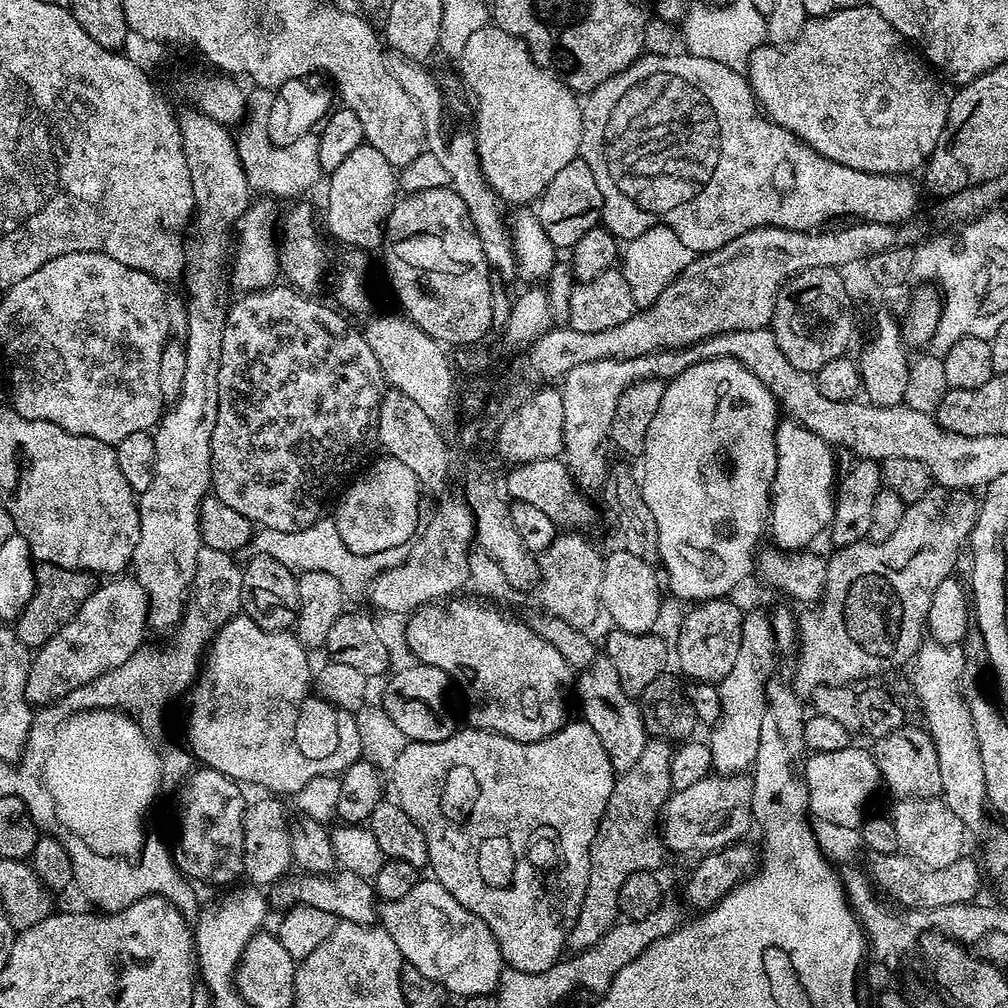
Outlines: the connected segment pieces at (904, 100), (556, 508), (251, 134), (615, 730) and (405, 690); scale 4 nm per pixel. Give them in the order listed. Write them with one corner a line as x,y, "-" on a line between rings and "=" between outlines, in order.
866,2
862,6
850,6
849,8
836,8
829,16
813,16
806,22
802,34
794,43
787,48
773,48
761,46
750,54
746,75
752,92
756,95
756,103
760,105
760,111
767,119
773,120
778,126
790,130
806,146
810,146
818,154
838,162
842,166
850,166
850,170
866,170
870,174
886,174
887,176
898,176
901,174
912,174
923,169
932,156
934,146
938,146
938,138
942,138
942,126
946,126
946,114
948,113
949,97
944,96
942,89
936,85
936,80
928,76
930,68
927,63
910,47
909,41
900,35
871,3
=
563,459
535,460
517,464
507,470
508,477
502,480
503,491
515,503
535,506
537,510
542,510
542,514
546,514
546,518
550,518
550,522
554,522
557,529
576,530
581,527
579,524
588,524
595,518
596,512
592,509
591,502
584,497
587,495
570,474
=
257,87
255,91
256,93
253,91
250,96
250,115
239,125
240,133
237,131
234,136
240,161
246,170
248,187
253,193
263,194
268,198
303,197
300,196
303,192
310,191
326,176
326,173
320,169
318,148
291,148
290,145
272,145
270,148
264,148
264,144
271,142
267,134
267,114
274,92
271,88
262,87
=
597,655
581,676
584,677
581,680
579,677
574,684
575,699
576,696
580,699
579,715
587,724
594,726
594,734
598,734
598,742
602,742
606,749
614,771
619,774
630,770
650,739
644,731
639,703
622,690
622,682
618,682
618,674
608,656
=
414,662
408,669
393,671
386,681
384,710
409,742
442,742
457,731
458,724
452,721
452,712
444,701
450,677
438,666

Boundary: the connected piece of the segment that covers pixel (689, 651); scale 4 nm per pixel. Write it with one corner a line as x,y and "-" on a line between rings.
732,598
705,600
689,608
692,609
685,614
680,624
676,644
674,640
675,663
676,660
680,663
679,671
685,677
688,675
689,681
719,685
720,680
730,674
734,661
738,659
738,650
742,646
744,612

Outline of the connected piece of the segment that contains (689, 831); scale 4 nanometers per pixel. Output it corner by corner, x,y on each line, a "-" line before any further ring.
710,774
702,782
694,782
687,790
673,792
664,803
658,821
660,839
672,852
707,854
729,844
743,841
748,827
753,827
752,799
754,786
748,774

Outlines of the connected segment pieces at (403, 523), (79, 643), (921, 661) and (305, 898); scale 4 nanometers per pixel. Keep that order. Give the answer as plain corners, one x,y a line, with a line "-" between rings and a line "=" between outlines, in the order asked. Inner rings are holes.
384,454
381,457
381,460
373,459
343,489
344,497
336,504
336,529
342,542
346,542
354,554
378,554
382,550
405,547
417,535
422,524
422,489
414,470
393,456
=
120,574
109,580
112,581
101,588
100,585
93,587
90,598
82,602
78,614
74,614
70,622
55,629
41,648
35,649
32,669
26,682
26,698
29,704
43,706
60,699
78,686
88,684
94,678
106,674
111,668
117,668
145,643
144,632
146,633
148,628
148,595
144,593
143,586
128,574
=
928,638
916,651
911,668
912,688
924,711
923,723
938,750
938,771
942,773
940,796
944,804
950,806
954,814
958,814
965,833
972,834
980,831
983,833
989,827
988,816
984,813
988,795
966,692
960,689
960,683
964,680
964,664
966,657
960,644
939,644
937,640
=
339,869
335,874
304,872
298,878
294,874
282,877
269,887
268,897
273,907
280,906
282,910
295,904
312,905
334,914
337,919
358,922
360,925
373,925
378,918
378,898
371,881
344,869

